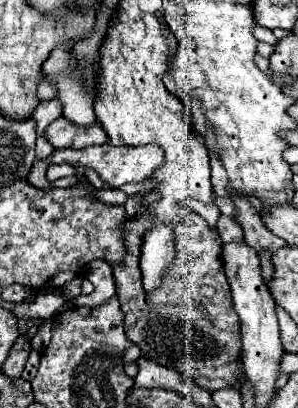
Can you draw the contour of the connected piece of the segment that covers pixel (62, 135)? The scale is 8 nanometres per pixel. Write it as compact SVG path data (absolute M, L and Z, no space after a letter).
M55 119L47 129L45 129L47 139L55 149L61 147L73 147L73 149L85 149L89 145L103 145L107 143L107 133L101 127L99 121L95 121L89 127L81 127L69 119Z

